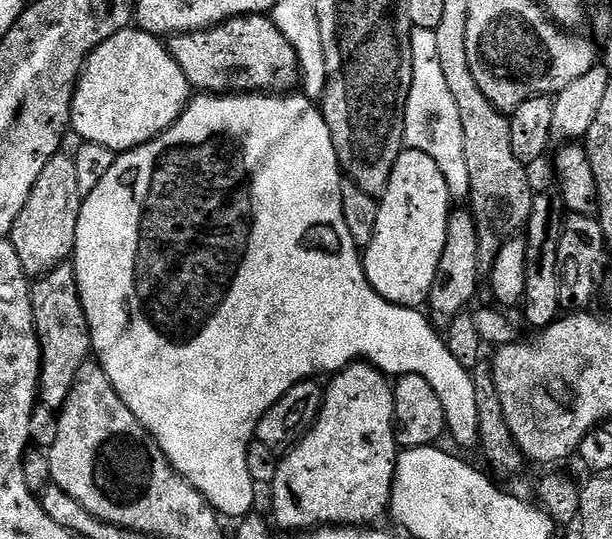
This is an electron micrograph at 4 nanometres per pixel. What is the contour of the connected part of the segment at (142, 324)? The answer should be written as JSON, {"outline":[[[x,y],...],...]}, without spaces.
{"outline":[[[203,92],[192,97],[183,109],[183,115],[164,134],[158,134],[152,142],[141,144],[137,152],[124,153],[109,176],[103,178],[101,184],[97,184],[97,188],[93,188],[93,192],[83,199],[77,220],[73,265],[77,272],[81,304],[89,320],[94,357],[105,376],[109,376],[117,396],[121,396],[129,412],[141,420],[175,471],[185,476],[185,480],[189,480],[189,484],[205,496],[216,512],[223,516],[228,514],[234,520],[242,520],[256,509],[257,483],[249,476],[247,449],[255,438],[261,416],[265,416],[267,409],[277,404],[277,400],[281,400],[281,396],[285,396],[285,392],[298,382],[306,382],[315,374],[334,375],[353,362],[366,360],[388,376],[425,376],[425,380],[433,384],[433,392],[437,392],[441,399],[441,408],[445,408],[450,437],[455,437],[459,446],[475,448],[479,445],[474,373],[465,369],[454,358],[453,352],[449,352],[446,337],[422,309],[393,304],[382,298],[373,284],[369,284],[361,247],[353,240],[349,224],[345,224],[344,181],[345,175],[339,168],[337,152],[333,148],[333,136],[325,124],[322,109],[312,99],[299,92],[224,95]]]}

